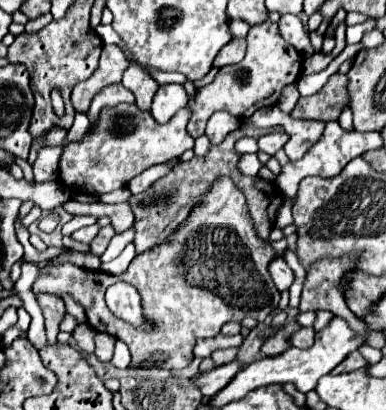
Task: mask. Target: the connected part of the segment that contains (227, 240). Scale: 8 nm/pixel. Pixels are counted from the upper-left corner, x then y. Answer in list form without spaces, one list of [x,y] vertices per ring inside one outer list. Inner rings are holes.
[[[219,177],[169,239],[135,255],[125,273],[111,275],[105,271],[89,271],[71,263],[39,263],[39,277],[33,285],[33,293],[47,291],[59,297],[71,295],[83,305],[87,323],[95,331],[109,333],[127,343],[131,351],[129,367],[143,367],[155,353],[161,353],[163,363],[159,363],[159,369],[183,369],[193,359],[193,345],[197,339],[215,337],[229,321],[241,321],[245,317],[263,321],[275,311],[279,291],[267,271],[273,253],[275,251],[257,237],[243,193],[229,177]],[[117,281],[127,281],[137,287],[145,303],[145,313],[157,321],[157,331],[137,331],[131,323],[115,317],[107,309],[103,299],[105,289]]]

